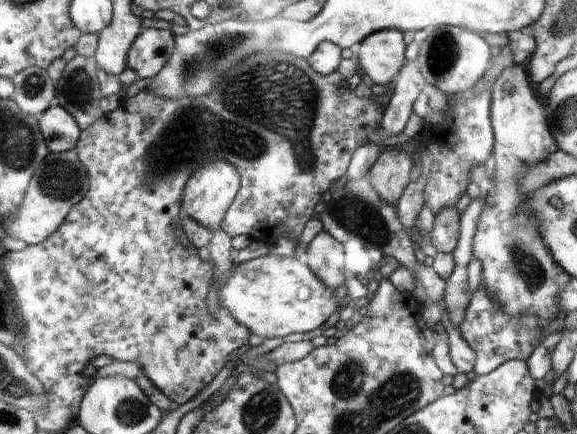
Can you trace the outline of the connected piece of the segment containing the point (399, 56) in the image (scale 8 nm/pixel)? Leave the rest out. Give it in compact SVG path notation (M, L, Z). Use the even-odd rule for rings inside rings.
M381 30L369 35L355 48L362 76L371 80L371 84L389 86L393 78L405 64L403 58L405 44L399 30Z

